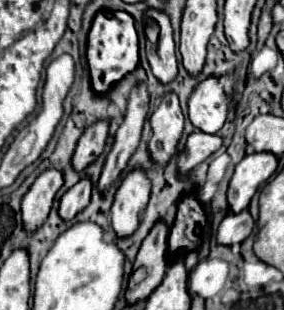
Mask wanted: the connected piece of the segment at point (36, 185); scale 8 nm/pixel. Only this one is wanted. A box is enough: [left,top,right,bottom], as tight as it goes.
[21,168,63,232]

